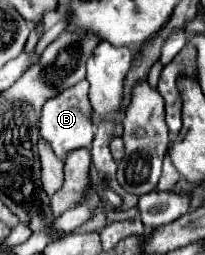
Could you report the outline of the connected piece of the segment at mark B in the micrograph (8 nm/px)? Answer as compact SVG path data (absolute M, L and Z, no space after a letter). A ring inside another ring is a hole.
M86 79L75 84L73 87L68 88L57 94L53 98L47 100L47 104L43 106L41 112L41 120L39 120L39 130L41 136L45 140L49 140L53 152L63 160L71 150L77 148L85 148L91 144L93 134L95 134L95 124L91 122L93 110L89 106L89 83Z

